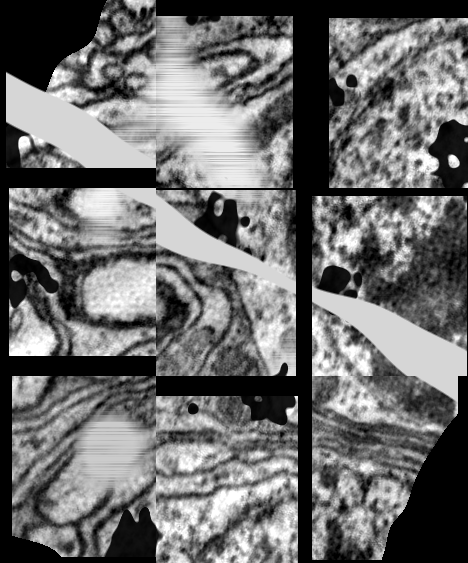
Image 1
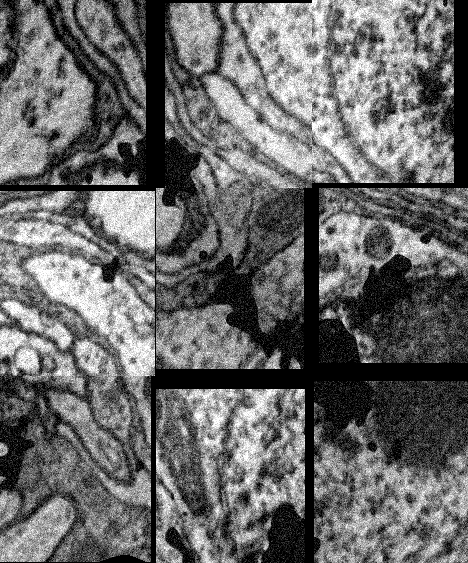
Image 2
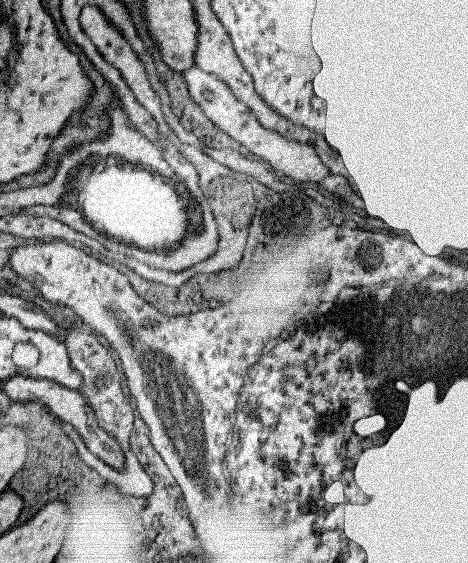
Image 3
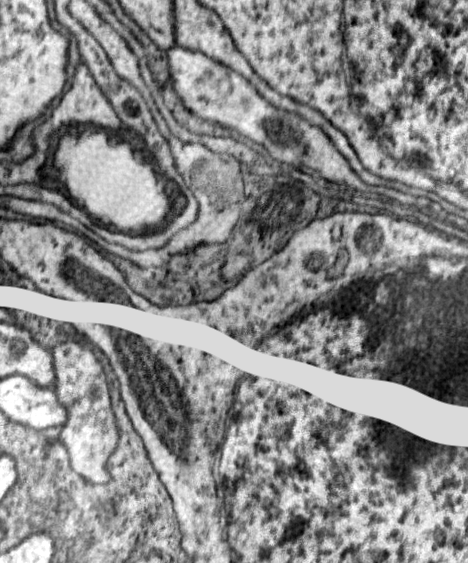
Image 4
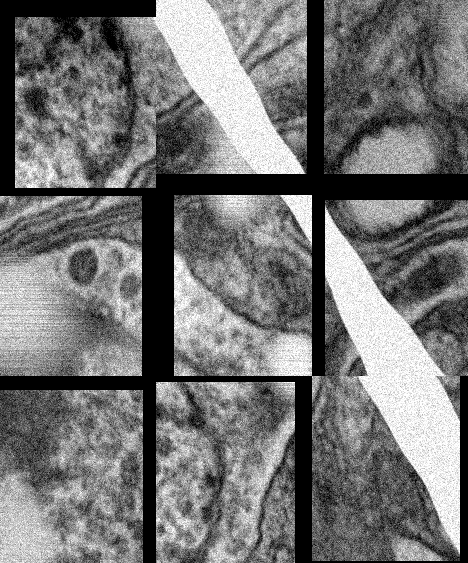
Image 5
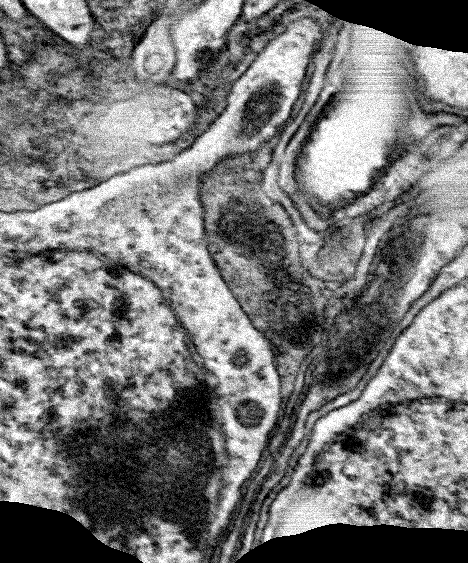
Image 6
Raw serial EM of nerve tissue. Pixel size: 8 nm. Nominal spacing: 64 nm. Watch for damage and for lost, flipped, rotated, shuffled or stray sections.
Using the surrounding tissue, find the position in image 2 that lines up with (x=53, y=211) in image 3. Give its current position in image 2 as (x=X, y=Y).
(x=52, y=214)

